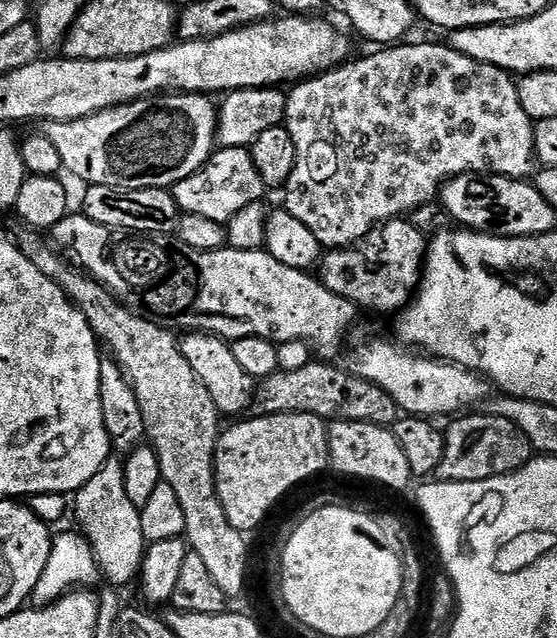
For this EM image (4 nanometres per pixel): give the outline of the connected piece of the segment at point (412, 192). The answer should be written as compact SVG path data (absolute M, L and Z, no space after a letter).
M395 43L390 47L380 48L375 51L379 53L371 53L360 61L348 60L334 69L300 80L294 86L296 89L287 93L285 128L289 131L289 135L293 135L297 159L293 173L289 175L285 186L285 192L287 192L285 208L293 215L297 215L297 219L301 219L301 223L305 223L305 227L309 227L313 235L317 235L320 246L351 245L354 241L369 236L374 225L379 225L382 221L391 221L402 213L403 216L409 215L417 207L435 201L440 196L444 183L453 177L461 176L462 173L488 172L495 173L499 177L527 179L532 176L536 168L535 125L521 103L519 87L512 74L505 69L497 68L496 65L469 59L469 55L459 53L447 43L443 45L407 44Z

